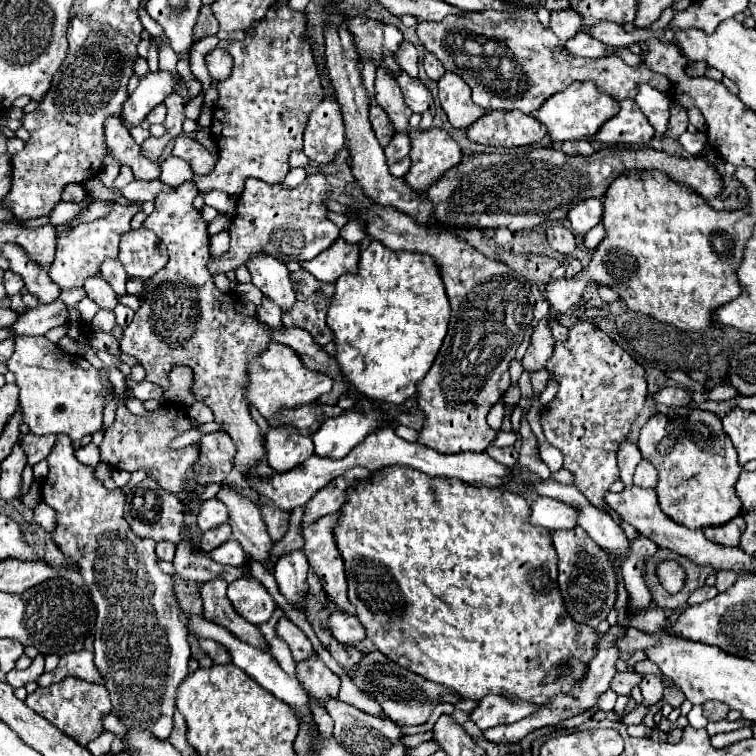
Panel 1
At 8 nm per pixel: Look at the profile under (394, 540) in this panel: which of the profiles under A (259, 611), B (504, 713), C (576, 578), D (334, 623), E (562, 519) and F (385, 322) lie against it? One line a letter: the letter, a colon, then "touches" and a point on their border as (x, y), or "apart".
A: apart
B: touches (510, 698)
C: touches (560, 591)
D: touches (361, 624)
E: touches (532, 523)
F: apart

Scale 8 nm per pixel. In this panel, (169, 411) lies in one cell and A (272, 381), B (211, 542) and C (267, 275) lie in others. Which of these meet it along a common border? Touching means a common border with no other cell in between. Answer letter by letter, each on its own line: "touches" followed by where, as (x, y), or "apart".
A: apart
B: touches (200, 539)
C: apart

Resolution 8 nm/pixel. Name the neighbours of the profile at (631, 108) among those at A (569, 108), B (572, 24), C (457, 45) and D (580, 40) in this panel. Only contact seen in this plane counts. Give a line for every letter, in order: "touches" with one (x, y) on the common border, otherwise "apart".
A: touches (608, 119)
B: apart
C: touches (626, 98)
D: apart

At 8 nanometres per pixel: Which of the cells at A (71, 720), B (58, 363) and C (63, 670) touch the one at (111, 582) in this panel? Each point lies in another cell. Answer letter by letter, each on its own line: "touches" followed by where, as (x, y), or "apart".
A: touches (109, 695)
B: touches (66, 434)
C: touches (93, 659)

